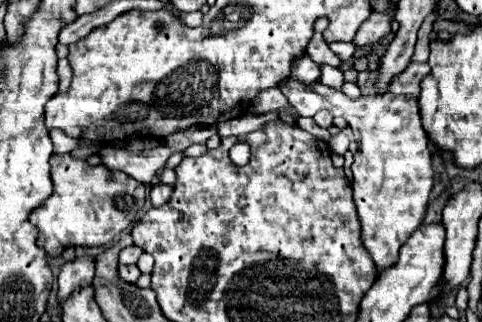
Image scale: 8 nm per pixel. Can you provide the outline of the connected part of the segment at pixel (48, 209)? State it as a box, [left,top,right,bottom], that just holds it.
[29,154,145,258]

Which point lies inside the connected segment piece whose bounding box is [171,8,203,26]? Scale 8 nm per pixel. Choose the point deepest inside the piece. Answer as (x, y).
(190, 18)

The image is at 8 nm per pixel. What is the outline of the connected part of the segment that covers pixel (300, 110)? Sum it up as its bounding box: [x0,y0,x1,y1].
[281,78,433,272]

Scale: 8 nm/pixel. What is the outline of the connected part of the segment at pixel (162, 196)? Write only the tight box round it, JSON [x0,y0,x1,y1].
[149,182,173,206]

